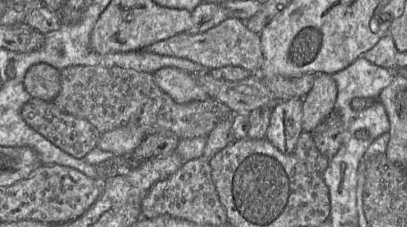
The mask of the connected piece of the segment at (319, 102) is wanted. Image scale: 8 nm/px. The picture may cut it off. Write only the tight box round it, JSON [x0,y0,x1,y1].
[302,74,337,131]

